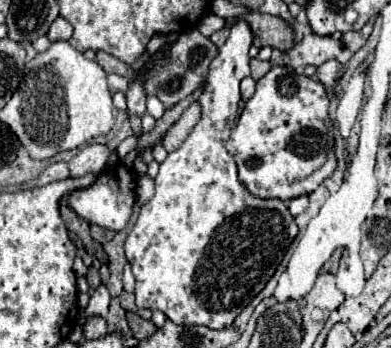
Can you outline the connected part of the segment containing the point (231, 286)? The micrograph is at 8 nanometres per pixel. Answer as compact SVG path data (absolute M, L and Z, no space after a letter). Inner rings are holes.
M235 20L229 28L227 42L219 48L219 56L209 66L205 90L199 98L203 116L183 146L175 152L169 152L165 162L161 162L159 174L155 178L155 196L141 206L139 218L125 240L125 256L137 278L137 306L161 310L175 324L201 324L213 330L229 328L237 314L265 288L269 278L275 274L277 256L281 262L283 254L297 236L297 224L285 202L261 200L249 194L247 188L237 180L237 166L225 148L225 140L229 140L241 100L239 82L251 74L251 44L253 34L249 24Z

